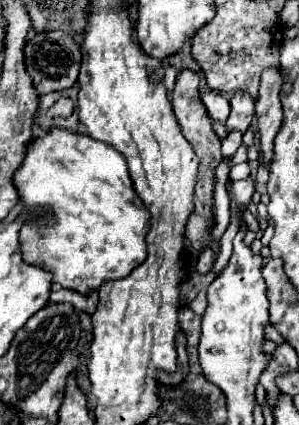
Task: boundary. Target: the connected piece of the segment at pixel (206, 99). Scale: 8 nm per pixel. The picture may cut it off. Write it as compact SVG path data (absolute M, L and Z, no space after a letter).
M203 91L201 101L207 107L207 113L209 113L211 119L217 119L217 121L225 123L225 119L229 117L229 101L225 97L221 97L215 91Z

